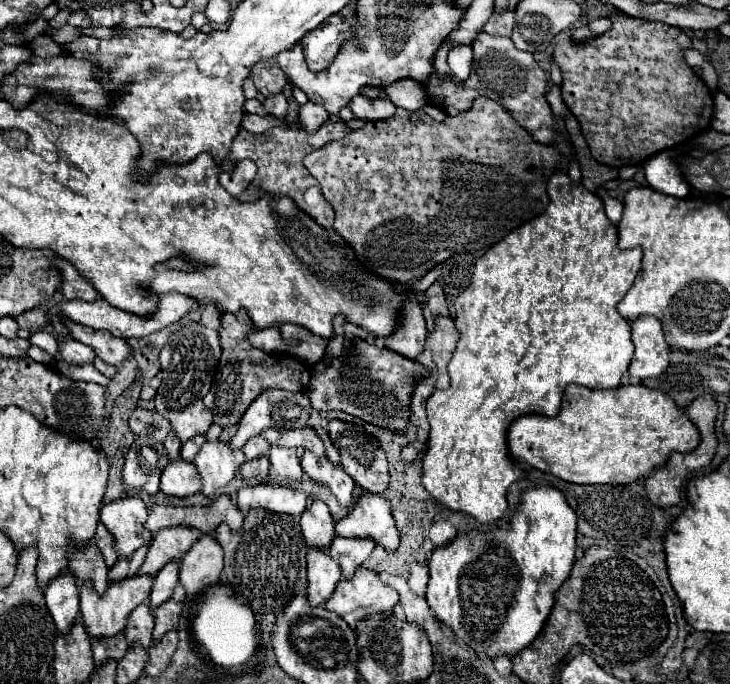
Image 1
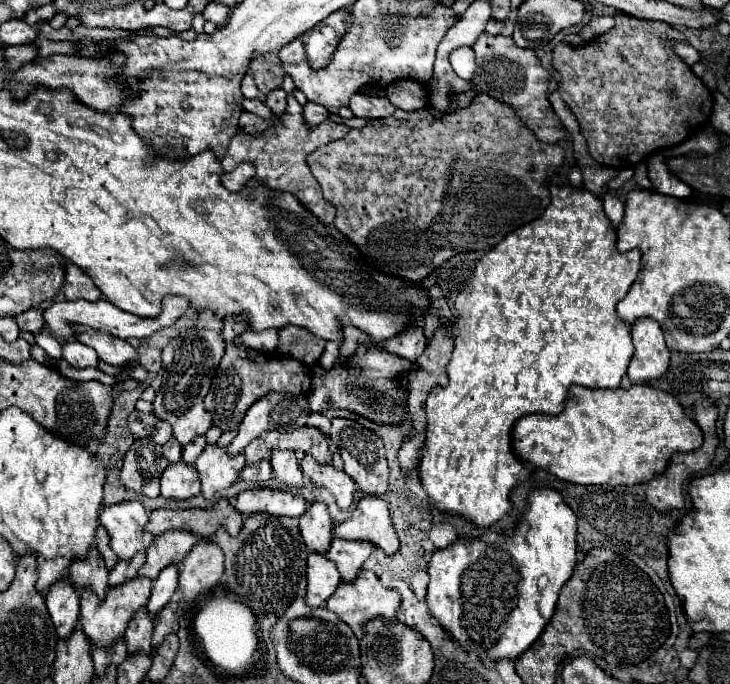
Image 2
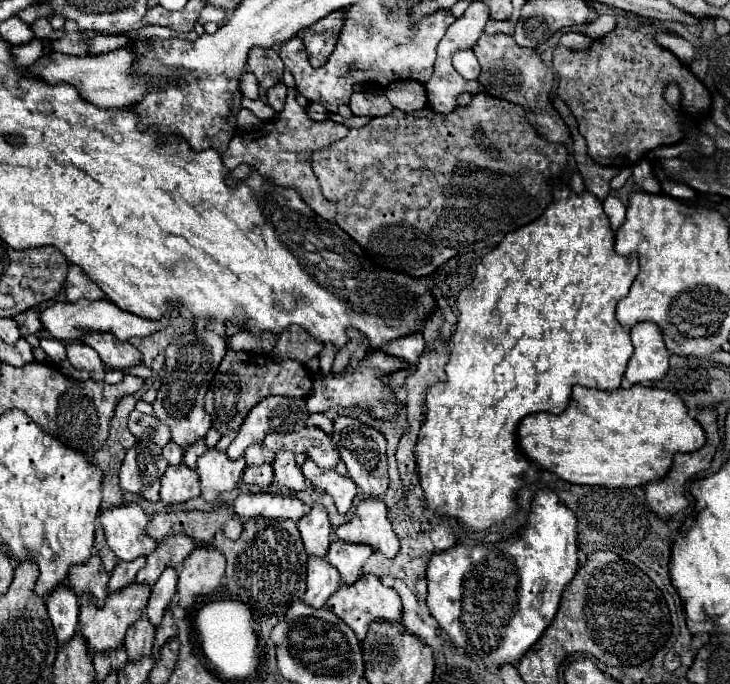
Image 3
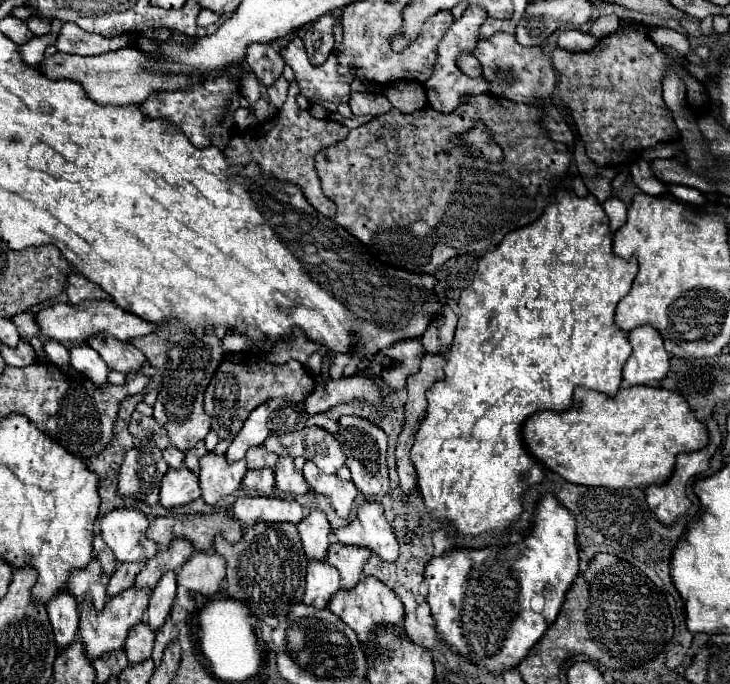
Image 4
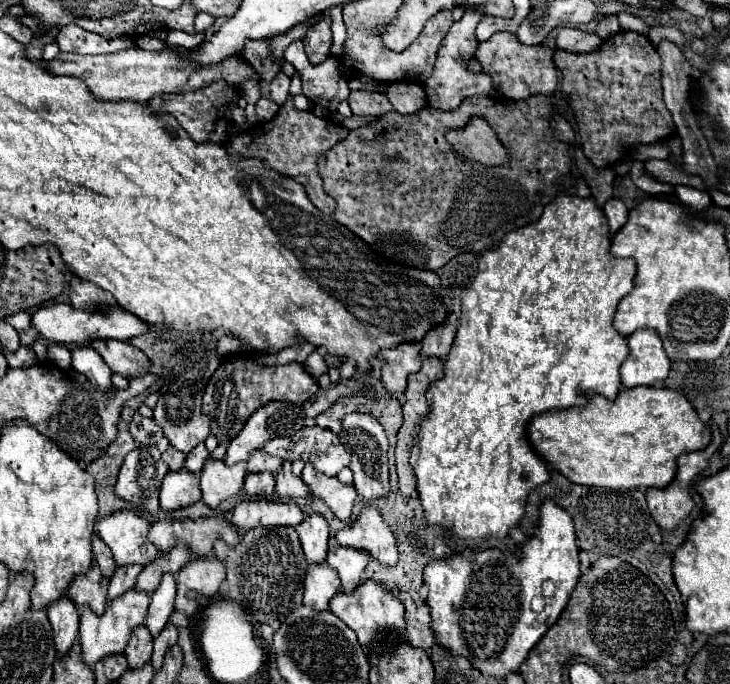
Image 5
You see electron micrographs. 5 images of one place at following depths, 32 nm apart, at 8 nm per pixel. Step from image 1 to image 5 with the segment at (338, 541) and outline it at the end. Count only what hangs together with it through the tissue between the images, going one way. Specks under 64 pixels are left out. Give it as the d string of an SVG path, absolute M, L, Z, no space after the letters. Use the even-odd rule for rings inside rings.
M330 548L328 550L328 558L326 558L328 566L334 568L338 572L340 578L340 592L354 592L354 588L360 584L362 580L362 572L370 562L370 556L362 550L354 550L354 548Z

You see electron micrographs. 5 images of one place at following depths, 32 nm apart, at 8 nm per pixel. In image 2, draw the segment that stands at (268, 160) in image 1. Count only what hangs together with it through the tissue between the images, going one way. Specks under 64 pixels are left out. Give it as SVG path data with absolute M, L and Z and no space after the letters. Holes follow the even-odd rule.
M288 94L288 106L286 112L280 116L280 122L274 126L268 126L270 130L260 132L260 134L248 134L248 132L238 132L232 142L230 148L226 152L226 162L250 162L256 166L256 176L270 188L274 190L286 190L296 194L298 200L302 200L302 204L306 208L310 208L312 214L316 214L324 224L332 224L334 216L336 216L336 208L324 200L322 192L320 192L320 184L314 180L310 166L306 164L306 156L310 156L310 152L318 150L320 146L326 146L334 140L340 140L342 136L348 134L348 126L344 124L336 124L332 120L326 120L318 126L310 126L304 116L302 116L302 106L296 102L296 98L292 94Z

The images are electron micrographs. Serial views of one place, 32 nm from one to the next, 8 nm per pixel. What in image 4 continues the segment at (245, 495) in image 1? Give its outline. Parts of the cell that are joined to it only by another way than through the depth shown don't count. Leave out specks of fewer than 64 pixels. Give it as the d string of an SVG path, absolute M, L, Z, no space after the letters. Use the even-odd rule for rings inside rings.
M242 496L236 500L236 504L232 508L232 516L234 516L234 520L240 522L242 528L248 528L250 524L258 524L258 522L298 524L304 518L304 510L296 500Z

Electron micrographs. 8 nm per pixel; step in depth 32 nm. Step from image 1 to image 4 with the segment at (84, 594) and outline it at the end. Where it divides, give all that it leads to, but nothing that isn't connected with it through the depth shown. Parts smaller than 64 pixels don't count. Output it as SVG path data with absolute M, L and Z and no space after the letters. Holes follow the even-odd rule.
M128 588L122 594L118 594L114 598L108 598L102 612L96 612L90 602L84 604L82 610L80 610L80 640L84 644L86 658L92 662L92 660L100 658L102 654L122 650L124 644L126 644L126 636L128 636L130 628L134 628L136 624L142 622L142 616L144 616L144 612L148 608L148 600L150 600L148 590Z

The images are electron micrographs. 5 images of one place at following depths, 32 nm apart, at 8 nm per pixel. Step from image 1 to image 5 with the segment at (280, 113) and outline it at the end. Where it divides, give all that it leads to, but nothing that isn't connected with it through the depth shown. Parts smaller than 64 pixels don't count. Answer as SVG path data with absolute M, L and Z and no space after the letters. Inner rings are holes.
M280 70L280 74L270 82L270 94L272 94L272 100L282 106L288 98L288 88L290 88L290 78Z

